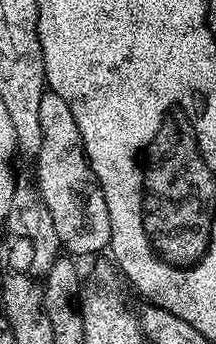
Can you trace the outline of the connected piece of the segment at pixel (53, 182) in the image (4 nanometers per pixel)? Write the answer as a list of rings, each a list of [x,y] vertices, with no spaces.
[[[46,91],[39,102],[39,122],[43,128],[43,146],[35,157],[35,183],[43,202],[47,202],[47,210],[55,222],[55,234],[59,234],[62,249],[77,258],[106,251],[111,238],[111,218],[107,214],[101,183],[89,169],[85,143],[79,134],[79,126],[75,126],[71,106],[67,106],[59,94]]]

